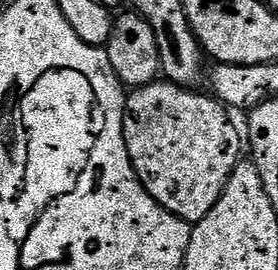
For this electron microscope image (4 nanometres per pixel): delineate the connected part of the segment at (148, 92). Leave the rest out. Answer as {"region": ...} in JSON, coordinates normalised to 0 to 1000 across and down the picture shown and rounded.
{"region":[[[608,296],[540,304],[529,319],[471,330],[453,348],[439,478],[460,578],[518,700],[540,715],[547,741],[561,741],[561,756],[687,830],[734,815],[734,800],[763,785],[878,570],[878,511],[856,500],[827,441],[831,411],[784,363],[712,341],[698,326],[637,319]]]}

